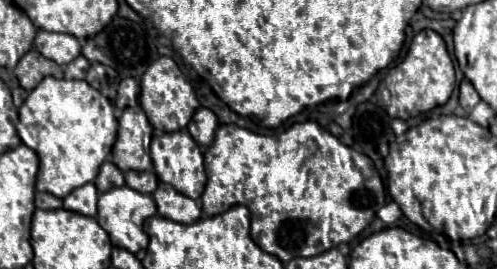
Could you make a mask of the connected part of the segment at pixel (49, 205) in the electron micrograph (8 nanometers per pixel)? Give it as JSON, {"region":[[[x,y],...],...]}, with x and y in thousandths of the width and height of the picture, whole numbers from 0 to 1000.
{"region":[[[70,714],[70,773],[111,781],[119,766],[123,766],[123,743],[115,729],[103,729],[99,714]]]}

